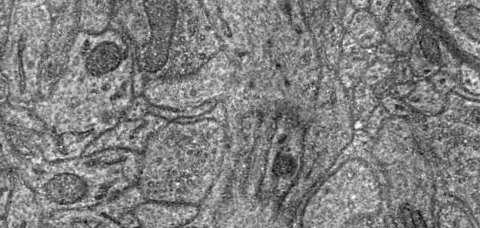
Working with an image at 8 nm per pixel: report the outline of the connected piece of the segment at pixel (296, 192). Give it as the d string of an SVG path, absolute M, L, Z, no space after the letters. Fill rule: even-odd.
M321 65L313 118L304 126L302 166L290 189L280 199L281 210L294 212L304 195L327 172L340 152L351 142L354 132L351 93L343 87L336 70Z

